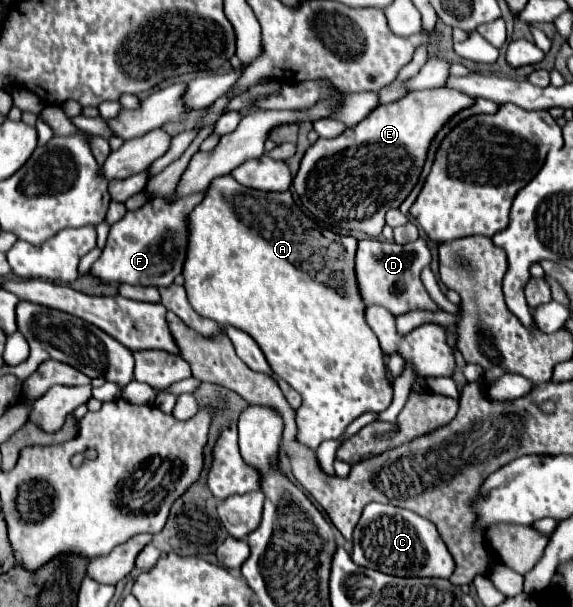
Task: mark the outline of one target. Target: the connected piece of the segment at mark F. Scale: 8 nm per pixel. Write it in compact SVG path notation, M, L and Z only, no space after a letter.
M190 195L174 203L164 203L160 197L150 199L142 209L128 211L116 225L110 227L106 247L92 265L90 275L100 283L128 283L168 287L182 273L186 257L186 217L202 201L204 195Z

